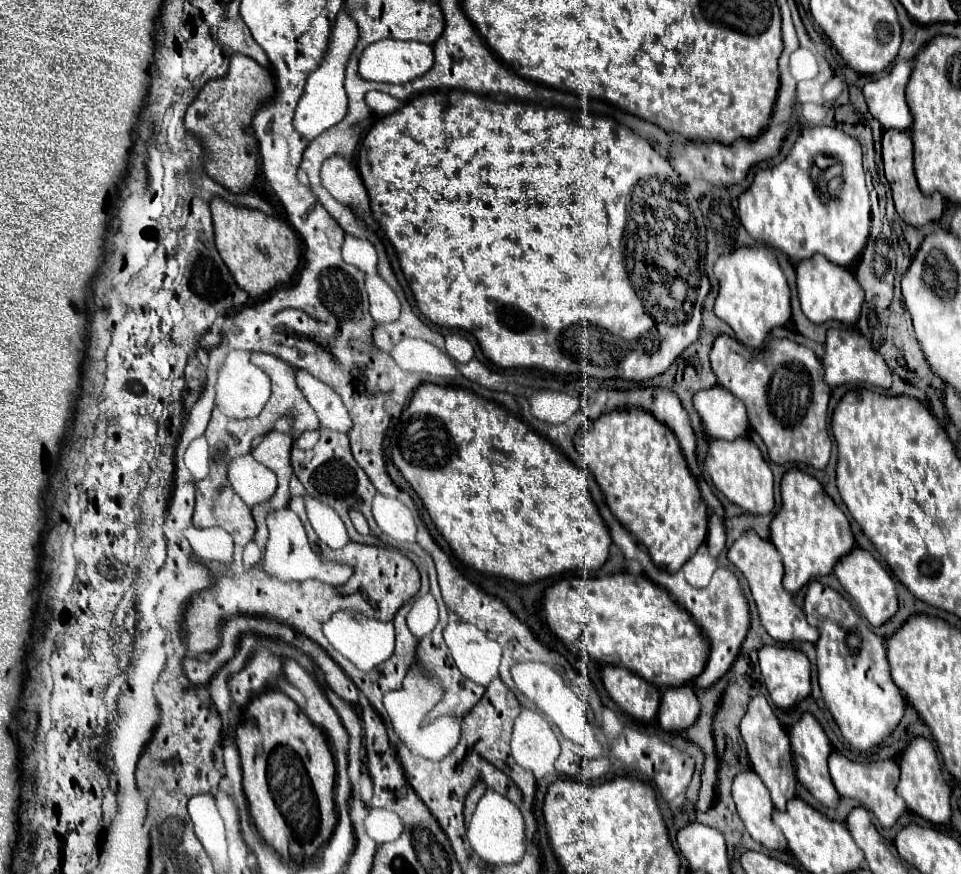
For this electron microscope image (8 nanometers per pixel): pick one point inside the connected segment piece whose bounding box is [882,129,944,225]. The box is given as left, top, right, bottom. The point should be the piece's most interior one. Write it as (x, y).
(913, 206)

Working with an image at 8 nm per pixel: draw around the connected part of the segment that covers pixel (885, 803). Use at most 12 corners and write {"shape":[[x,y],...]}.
{"shape":[[828,759],[842,797],[862,801],[882,827],[906,811],[896,761]]}

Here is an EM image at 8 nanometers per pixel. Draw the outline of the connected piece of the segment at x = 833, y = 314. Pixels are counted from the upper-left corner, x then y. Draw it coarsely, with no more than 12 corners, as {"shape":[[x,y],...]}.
{"shape":[[822,255],[796,265],[810,323],[860,317],[856,277]]}

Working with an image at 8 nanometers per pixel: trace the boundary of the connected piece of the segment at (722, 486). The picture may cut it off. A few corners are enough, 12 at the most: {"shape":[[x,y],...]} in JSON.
{"shape":[[712,439],[706,471],[750,515],[774,509],[756,443]]}

